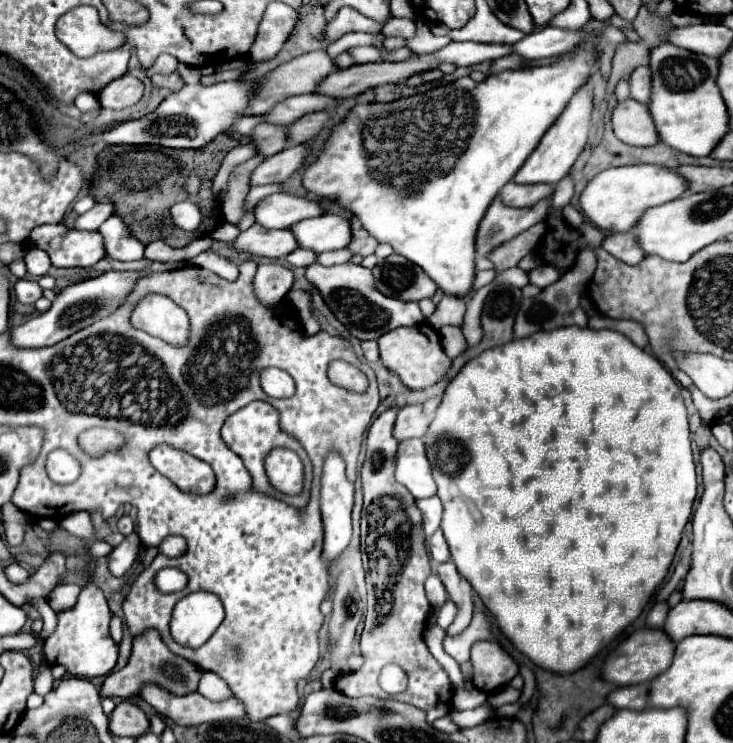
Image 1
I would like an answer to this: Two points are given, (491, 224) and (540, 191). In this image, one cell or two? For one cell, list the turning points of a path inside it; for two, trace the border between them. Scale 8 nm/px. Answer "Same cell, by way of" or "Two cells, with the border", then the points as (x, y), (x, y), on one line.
Two cells, with the border (499, 195), (504, 205), (512, 206), (513, 208), (530, 208), (541, 200), (550, 199)

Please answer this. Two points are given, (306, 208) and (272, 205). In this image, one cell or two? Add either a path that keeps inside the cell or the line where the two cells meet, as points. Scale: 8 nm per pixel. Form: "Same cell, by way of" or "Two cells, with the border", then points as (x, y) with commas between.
Same cell, by way of (289, 204)

